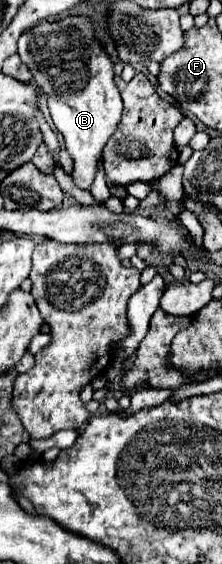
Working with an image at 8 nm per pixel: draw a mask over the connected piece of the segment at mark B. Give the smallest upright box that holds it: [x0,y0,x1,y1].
[18,16,122,190]

